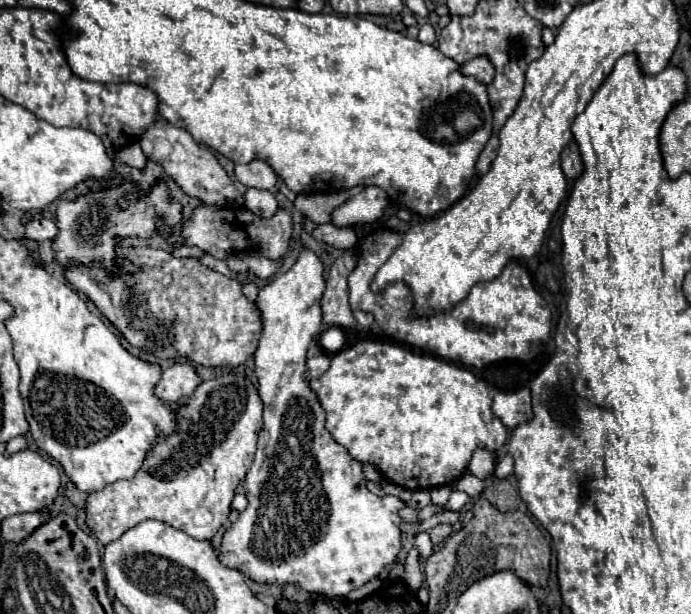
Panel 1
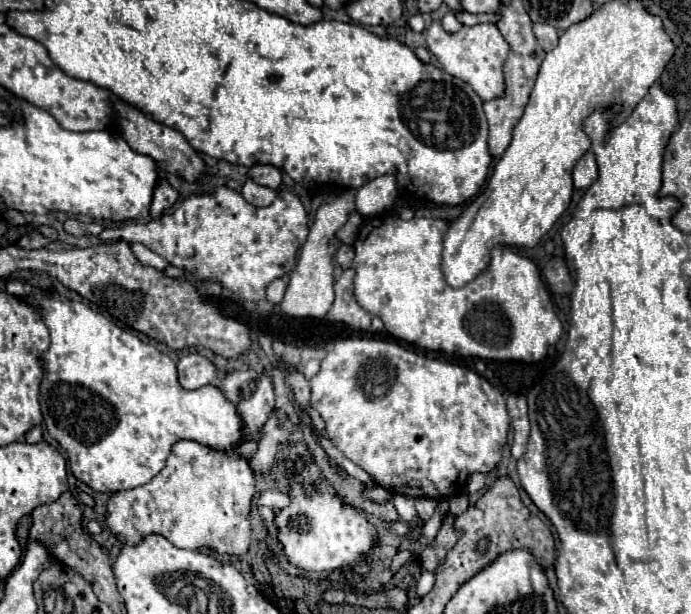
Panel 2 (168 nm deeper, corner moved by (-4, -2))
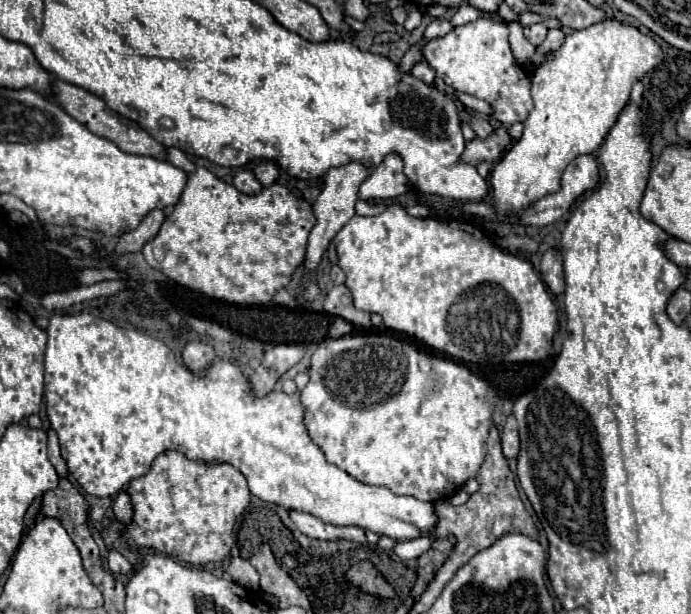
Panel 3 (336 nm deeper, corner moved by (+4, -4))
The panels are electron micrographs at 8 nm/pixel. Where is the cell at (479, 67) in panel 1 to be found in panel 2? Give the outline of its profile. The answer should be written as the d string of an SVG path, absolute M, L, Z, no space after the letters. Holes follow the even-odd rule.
M433 22L427 30L426 42L432 55L436 55L438 63L442 65L442 69L466 81L482 97L482 101L490 101L504 93L502 65L510 49L494 23L484 23L484 25L474 25L474 27L464 25L452 36L443 29L441 22Z

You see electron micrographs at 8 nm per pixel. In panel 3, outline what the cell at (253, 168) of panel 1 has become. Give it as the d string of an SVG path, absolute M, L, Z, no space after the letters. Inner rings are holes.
M262 161L254 167L254 175L264 187L270 187L278 179L278 167L274 161Z

